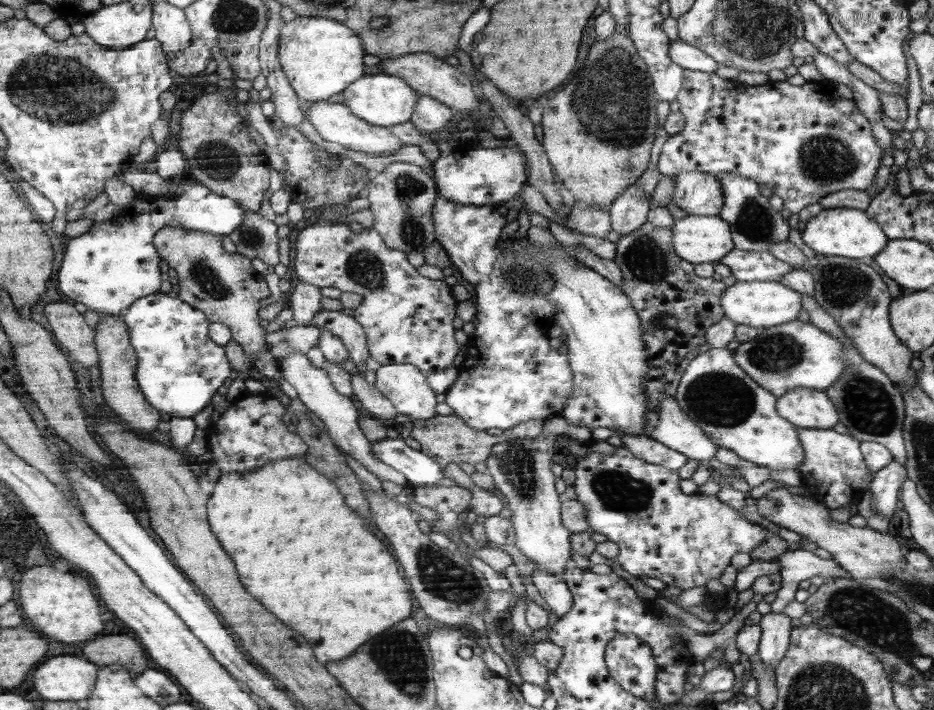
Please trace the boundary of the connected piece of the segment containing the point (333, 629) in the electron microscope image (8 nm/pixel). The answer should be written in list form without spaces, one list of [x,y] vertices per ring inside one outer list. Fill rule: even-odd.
[[[304,459],[276,460],[276,462],[267,462],[262,468],[248,474],[224,474],[216,484],[216,490],[212,492],[212,504],[208,504],[208,520],[212,520],[216,536],[224,540],[224,548],[232,552],[232,560],[236,560],[236,568],[240,568],[240,576],[244,576],[244,584],[248,584],[248,592],[252,592],[252,596],[256,596],[258,600],[264,600],[264,604],[268,604],[268,608],[272,608],[272,612],[276,612],[276,616],[284,620],[284,624],[296,628],[296,632],[300,632],[302,636],[308,636],[308,640],[312,640],[312,646],[316,648],[315,656],[325,666],[348,658],[356,648],[360,648],[372,636],[384,632],[396,622],[402,622],[414,610],[410,594],[411,585],[406,584],[404,576],[400,574],[394,556],[388,552],[388,546],[372,534],[372,530],[350,506],[346,506],[344,496],[338,492],[334,482]]]

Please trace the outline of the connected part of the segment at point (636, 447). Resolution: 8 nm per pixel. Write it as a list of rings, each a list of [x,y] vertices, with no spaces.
[[[620,434],[626,448],[631,449],[640,460],[647,461],[648,464],[662,465],[664,468],[677,471],[682,468],[688,458],[677,450],[668,448],[664,443],[654,440],[645,434]]]

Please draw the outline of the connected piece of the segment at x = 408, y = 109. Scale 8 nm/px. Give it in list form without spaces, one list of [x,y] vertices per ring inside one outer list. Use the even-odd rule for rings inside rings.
[[[388,73],[365,75],[356,80],[344,93],[342,93],[346,105],[351,111],[362,120],[367,120],[371,125],[390,127],[395,124],[402,124],[411,120],[415,107],[418,106],[418,93],[403,80],[402,77],[391,76]]]

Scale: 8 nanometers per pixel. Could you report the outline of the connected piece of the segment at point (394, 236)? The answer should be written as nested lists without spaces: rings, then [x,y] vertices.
[[[395,162],[388,165],[382,172],[374,173],[372,182],[368,183],[366,197],[370,201],[369,209],[374,213],[373,226],[383,236],[388,248],[402,252],[423,252],[435,240],[435,228],[432,220],[432,211],[437,199],[435,182],[420,166],[406,162]]]

